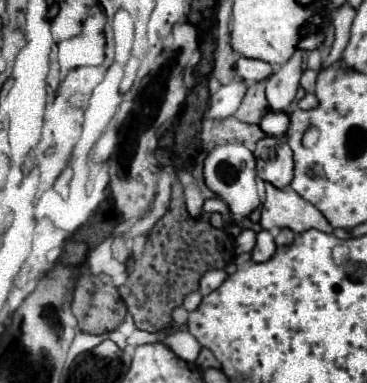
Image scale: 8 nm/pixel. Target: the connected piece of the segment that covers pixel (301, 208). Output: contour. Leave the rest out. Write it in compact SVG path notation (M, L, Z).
M266 182L266 200L260 226L264 226L266 230L278 226L290 228L294 232L304 232L310 228L332 232L332 226L326 222L324 214L314 204L294 194L294 190L280 190L270 182Z

